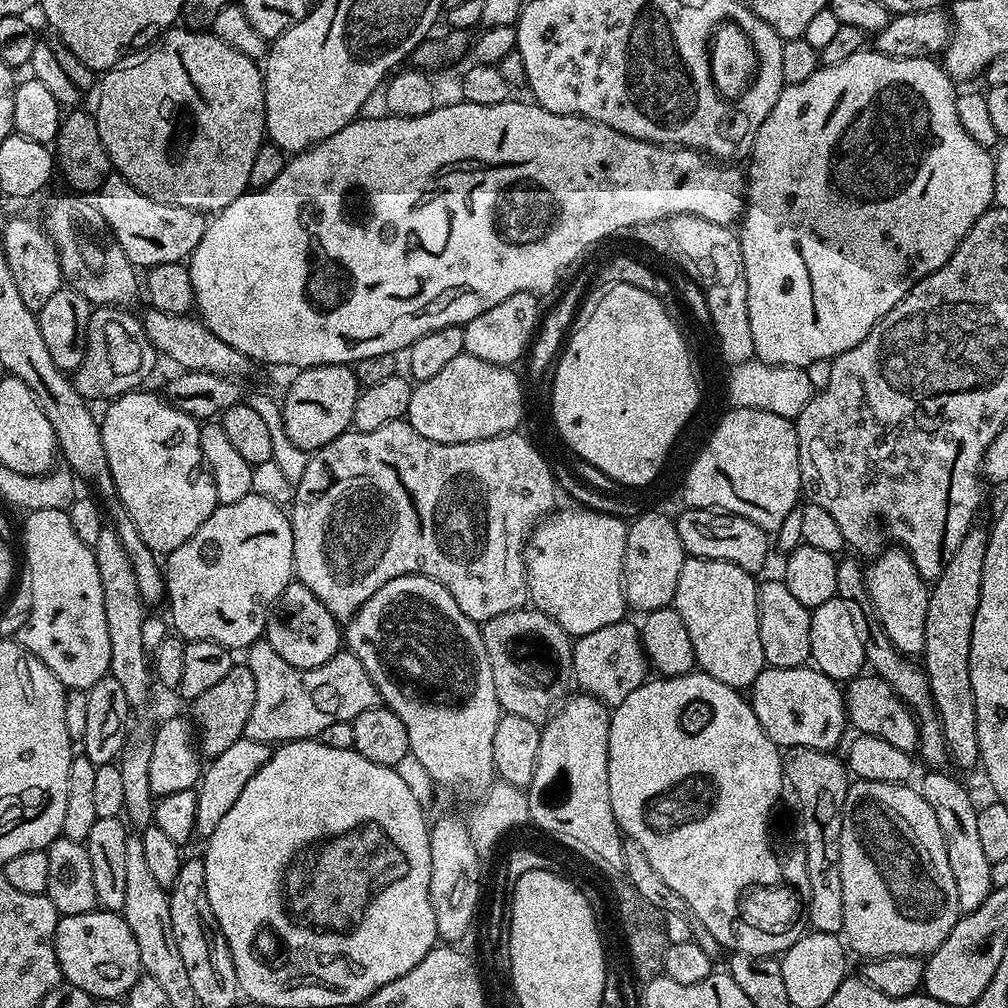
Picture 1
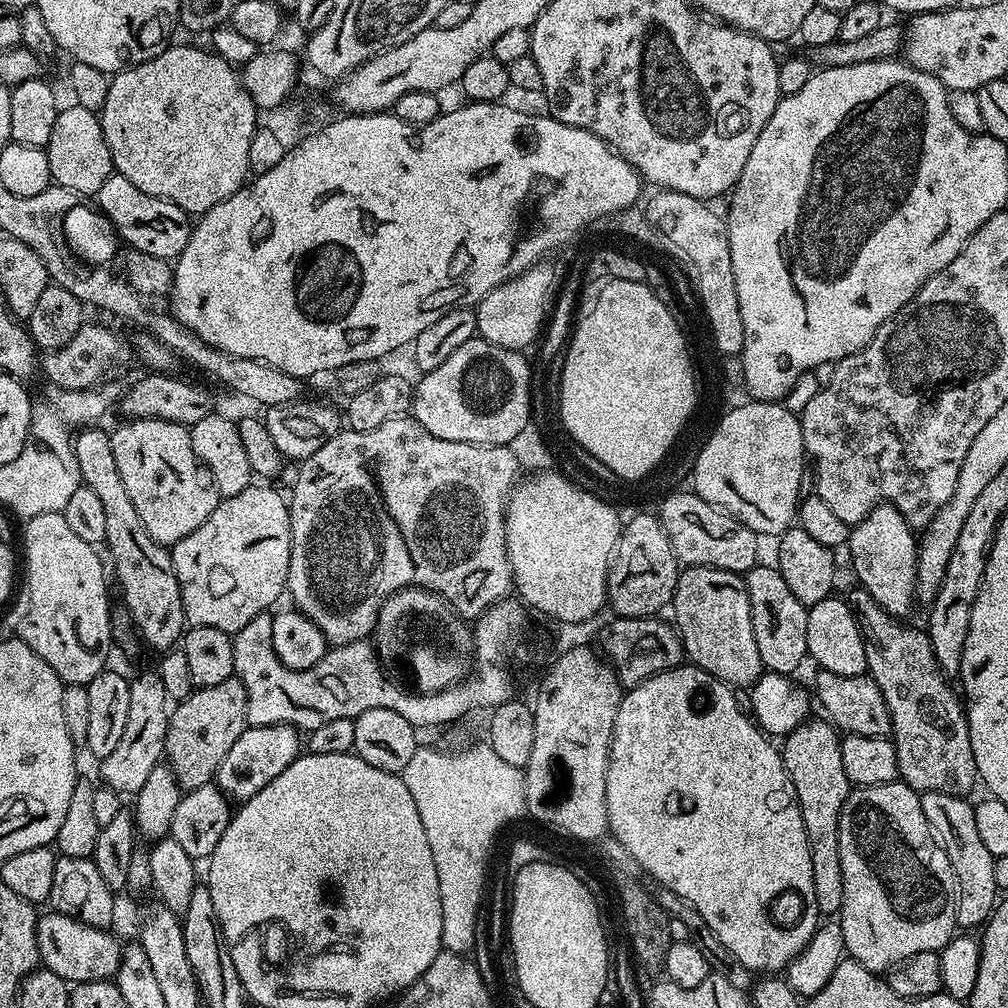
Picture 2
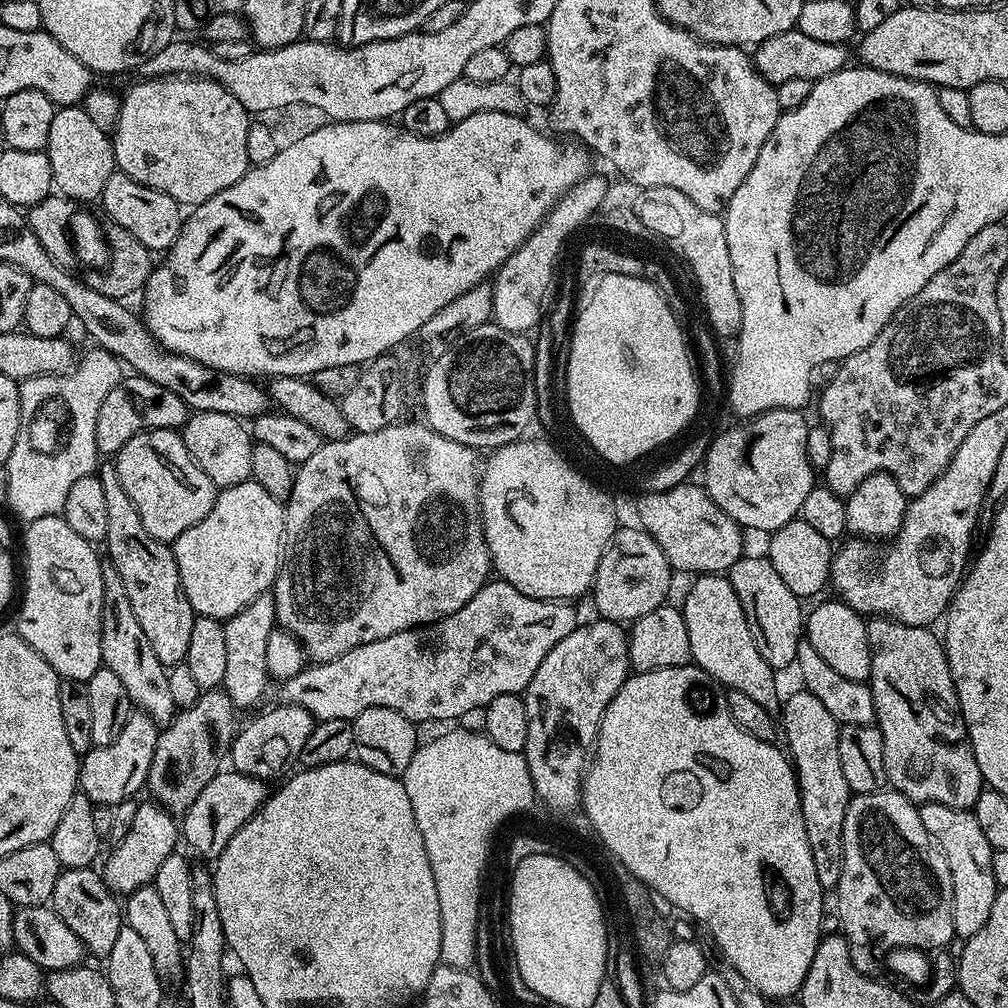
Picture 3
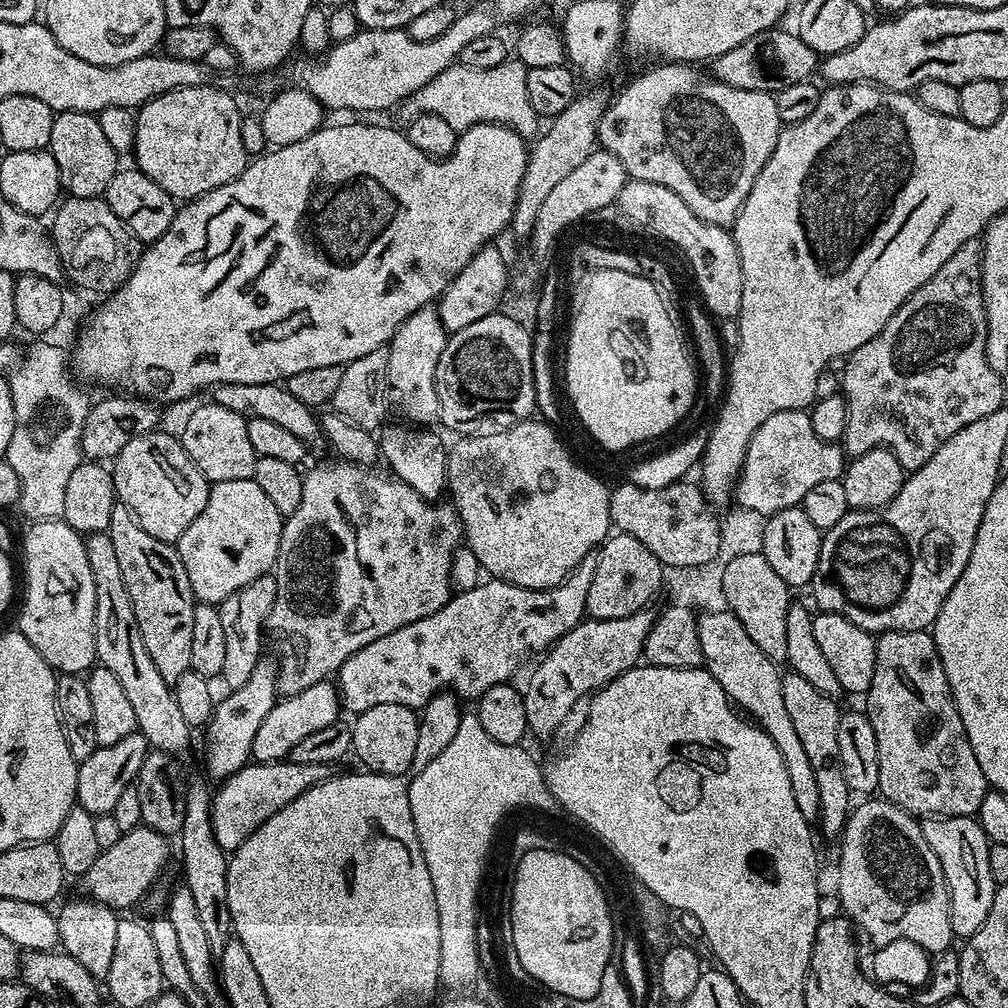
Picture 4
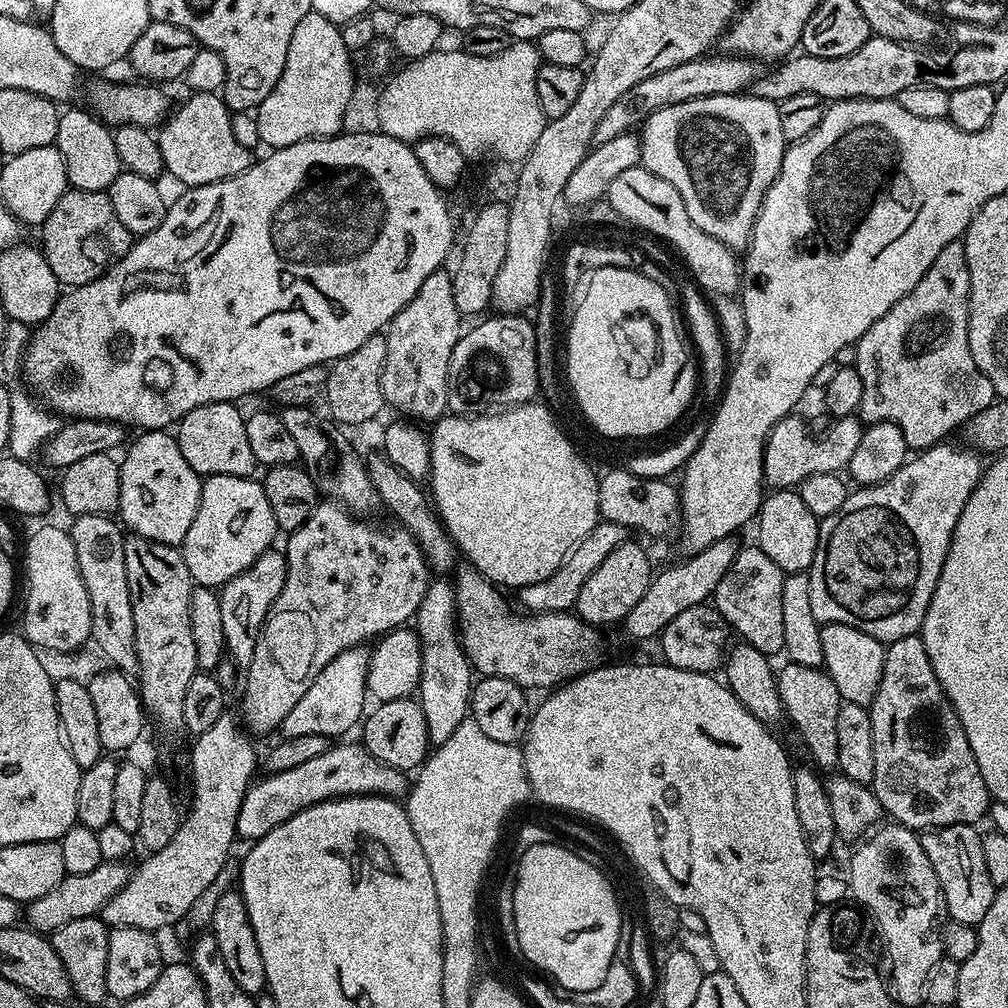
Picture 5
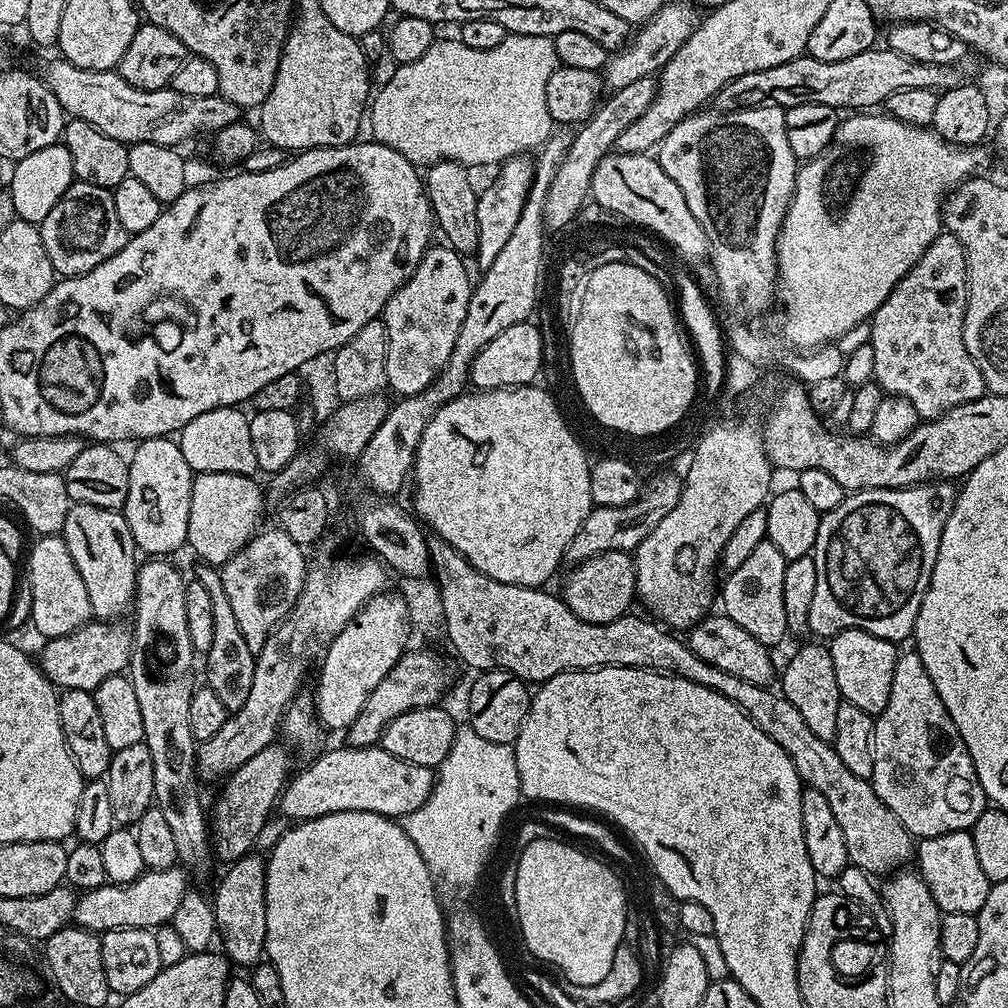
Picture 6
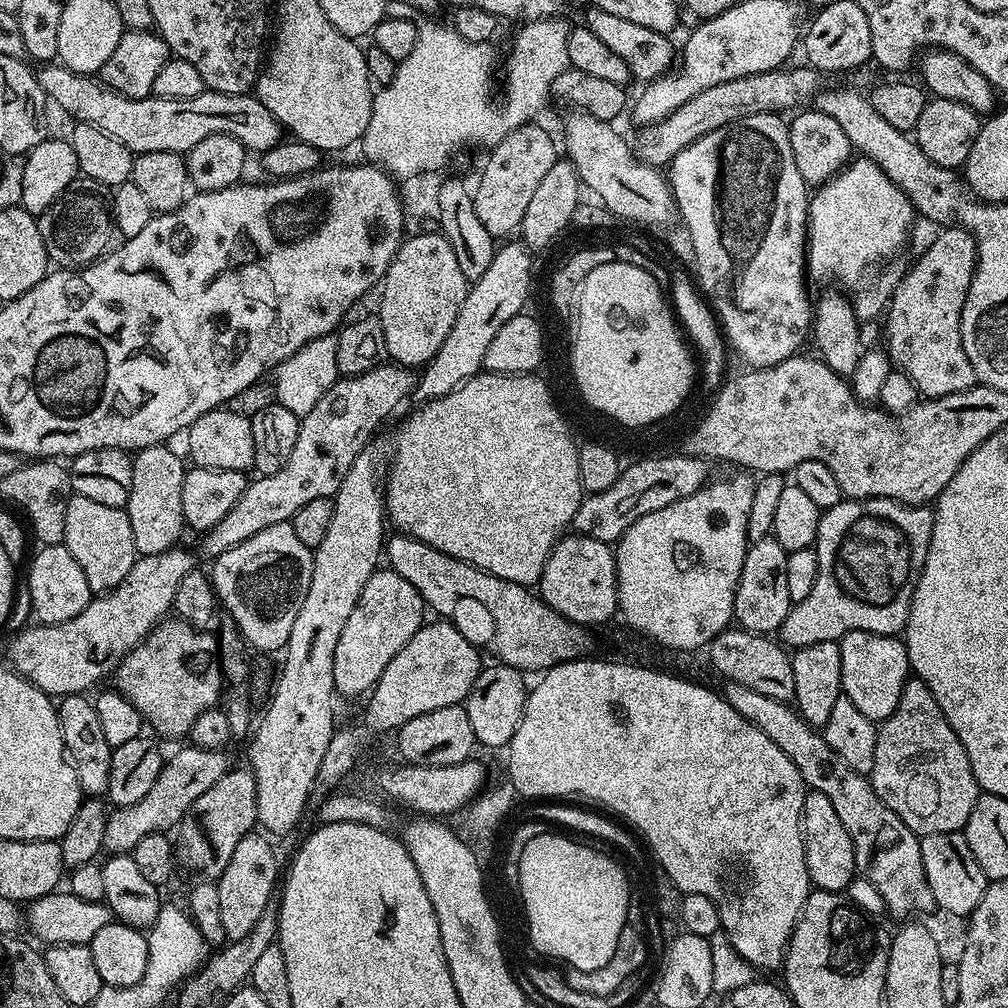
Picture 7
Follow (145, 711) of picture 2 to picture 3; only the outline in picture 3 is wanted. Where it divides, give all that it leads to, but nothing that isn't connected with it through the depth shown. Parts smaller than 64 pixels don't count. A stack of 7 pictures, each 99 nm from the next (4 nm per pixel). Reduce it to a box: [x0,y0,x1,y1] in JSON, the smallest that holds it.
[79,710,160,806]

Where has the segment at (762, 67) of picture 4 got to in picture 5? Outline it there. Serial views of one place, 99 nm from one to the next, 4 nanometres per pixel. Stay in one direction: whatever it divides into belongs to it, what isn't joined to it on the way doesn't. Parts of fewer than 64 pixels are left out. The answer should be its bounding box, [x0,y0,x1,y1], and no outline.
[592,54,762,145]

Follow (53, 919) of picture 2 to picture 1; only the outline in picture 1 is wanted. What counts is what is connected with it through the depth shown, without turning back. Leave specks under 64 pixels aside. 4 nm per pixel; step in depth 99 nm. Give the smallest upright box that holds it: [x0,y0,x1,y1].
[54,910,142,1001]

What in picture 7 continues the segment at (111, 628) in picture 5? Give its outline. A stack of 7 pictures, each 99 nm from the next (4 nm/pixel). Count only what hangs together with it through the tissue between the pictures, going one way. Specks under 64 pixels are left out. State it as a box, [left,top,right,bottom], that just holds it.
[62,494,138,594]

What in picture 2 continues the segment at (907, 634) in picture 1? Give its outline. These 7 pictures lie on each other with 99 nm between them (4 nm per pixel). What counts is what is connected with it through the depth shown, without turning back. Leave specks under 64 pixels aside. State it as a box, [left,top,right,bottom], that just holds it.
[846,504,918,618]

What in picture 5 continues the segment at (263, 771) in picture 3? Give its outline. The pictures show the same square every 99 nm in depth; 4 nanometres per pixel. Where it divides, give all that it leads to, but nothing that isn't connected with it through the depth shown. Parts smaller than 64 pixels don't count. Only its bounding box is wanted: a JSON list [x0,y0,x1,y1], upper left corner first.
[282,646,370,738]

